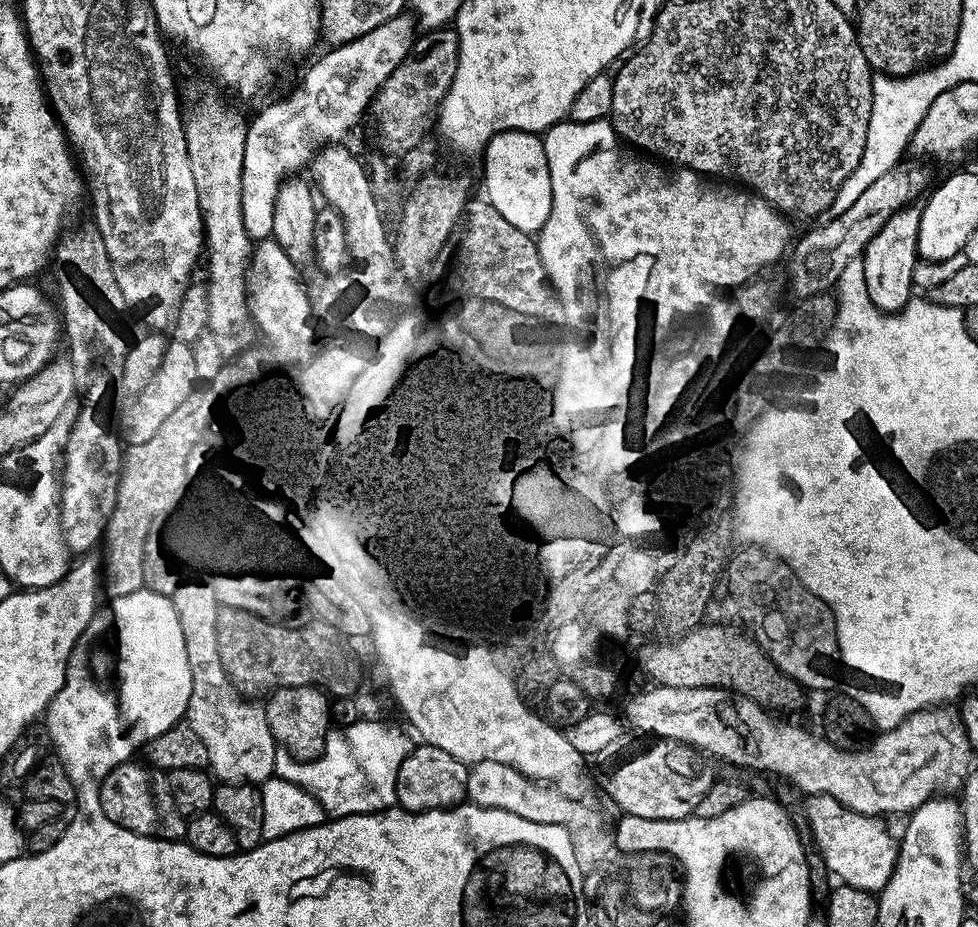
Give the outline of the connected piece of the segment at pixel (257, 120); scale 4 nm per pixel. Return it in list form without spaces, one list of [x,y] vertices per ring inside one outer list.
[[[401,14],[382,22],[370,34],[362,34],[349,44],[338,44],[329,47],[325,56],[320,56],[308,68],[296,92],[285,100],[276,100],[268,104],[256,117],[248,120],[246,146],[242,158],[242,218],[249,236],[259,242],[269,239],[274,232],[274,206],[276,196],[280,192],[280,185],[285,180],[295,177],[299,168],[307,169],[311,165],[313,156],[323,147],[339,144],[343,136],[359,122],[365,119],[372,99],[376,92],[384,85],[386,78],[390,78],[392,71],[404,61],[413,51],[412,24],[407,15]]]

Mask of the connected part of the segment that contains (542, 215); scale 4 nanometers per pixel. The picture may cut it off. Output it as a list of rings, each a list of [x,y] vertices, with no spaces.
[[[500,132],[484,147],[484,192],[489,204],[518,230],[539,233],[546,218],[550,218],[552,183],[544,141],[536,132]]]

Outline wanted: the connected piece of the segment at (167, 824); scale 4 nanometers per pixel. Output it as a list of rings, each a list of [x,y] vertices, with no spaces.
[[[134,760],[122,763],[103,779],[102,786],[99,788],[99,804],[102,806],[102,810],[112,822],[117,822],[120,826],[134,830],[134,834],[153,836],[156,840],[183,841],[188,829],[187,819],[174,805],[167,775],[159,769],[144,764],[140,766],[136,763],[137,761]]]

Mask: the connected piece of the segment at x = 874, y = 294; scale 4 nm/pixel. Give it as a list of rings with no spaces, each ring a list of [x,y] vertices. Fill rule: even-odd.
[[[909,206],[898,210],[878,230],[878,234],[870,238],[864,247],[862,267],[866,294],[870,294],[870,302],[878,306],[881,312],[900,312],[914,296],[914,266],[918,259],[918,226],[921,209]]]

